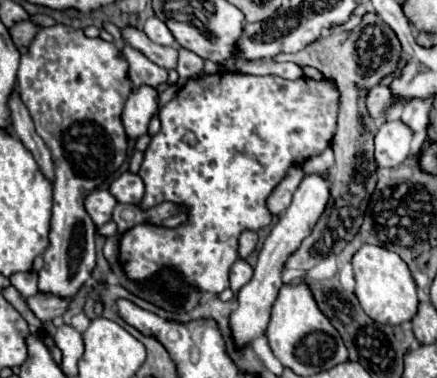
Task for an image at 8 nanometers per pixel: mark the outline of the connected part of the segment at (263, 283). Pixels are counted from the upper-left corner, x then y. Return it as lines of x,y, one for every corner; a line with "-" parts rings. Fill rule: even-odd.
310,175
304,177
300,187
294,193
292,205
286,209
286,213
278,219
278,223
272,227
272,231
268,233
268,237
264,239
264,245
258,253
258,265
254,269
252,279
238,291
236,299
238,299
238,309
232,313
230,317
230,325
234,331
234,339
236,345
246,345
250,343
256,335
264,333
270,321
270,311
274,305
274,295
278,295
280,287
284,285
282,281
282,273
284,273
284,265
288,261
288,257
300,247
300,243
312,233
316,221
320,219
326,203
330,199
330,187
328,181
324,181
318,175

